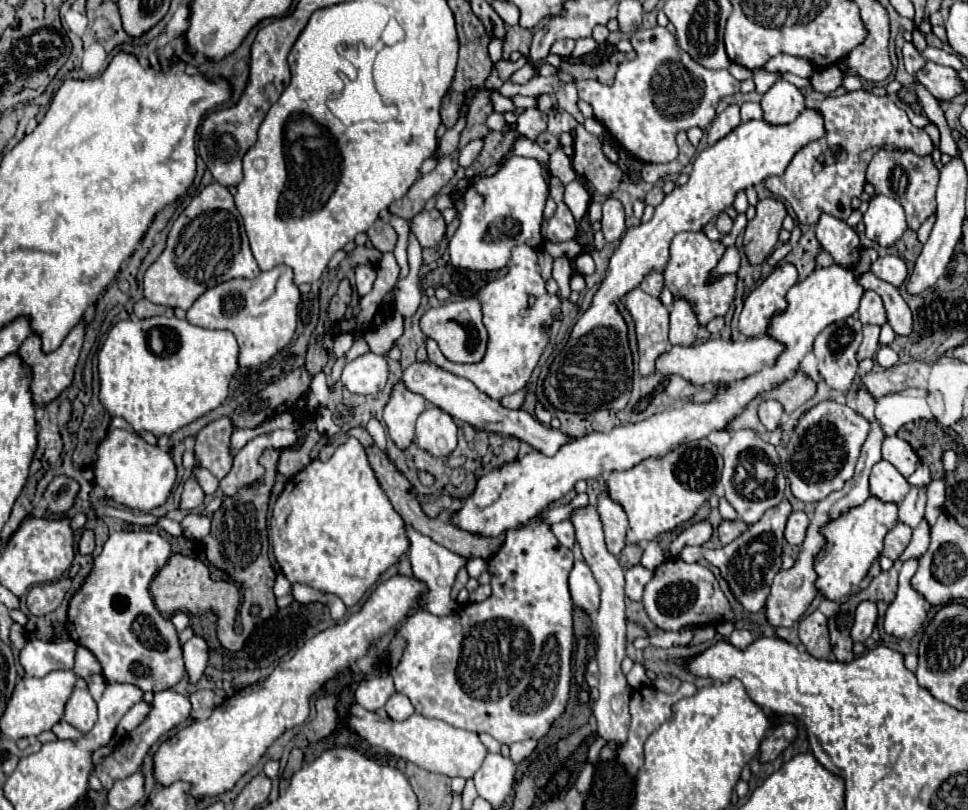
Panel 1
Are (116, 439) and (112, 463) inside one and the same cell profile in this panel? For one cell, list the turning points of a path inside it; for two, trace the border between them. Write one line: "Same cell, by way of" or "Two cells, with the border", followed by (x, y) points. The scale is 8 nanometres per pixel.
Same cell, by way of (113, 451)

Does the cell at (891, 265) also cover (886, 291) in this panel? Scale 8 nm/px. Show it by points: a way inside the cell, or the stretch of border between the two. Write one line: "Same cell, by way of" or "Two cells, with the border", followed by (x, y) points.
Two cells, with the border (872, 273), (877, 278), (899, 289)

